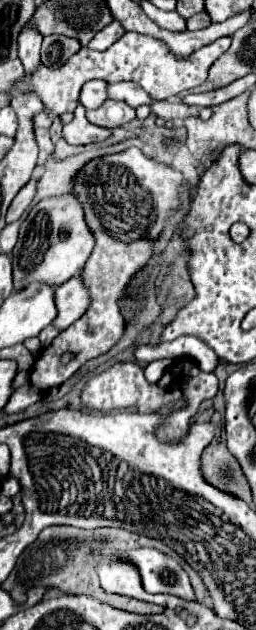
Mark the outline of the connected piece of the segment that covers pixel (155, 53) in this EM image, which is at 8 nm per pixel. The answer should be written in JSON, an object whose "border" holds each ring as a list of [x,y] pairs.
{"border":[[[127,32],[111,48],[107,48],[103,52],[81,48],[67,64],[63,64],[59,68],[47,68],[41,64],[39,70],[33,76],[25,76],[17,84],[17,88],[25,90],[25,92],[27,90],[35,92],[35,96],[39,96],[43,104],[47,104],[47,108],[51,110],[53,116],[59,116],[63,112],[73,112],[79,104],[79,92],[81,92],[83,84],[93,78],[105,80],[109,84],[125,82],[125,80],[137,82],[155,100],[167,100],[185,90],[201,86],[207,80],[207,72],[209,72],[211,64],[229,48],[229,44],[231,44],[231,38],[219,38],[213,44],[199,48],[199,52],[193,52],[191,56],[181,58],[181,56],[175,56],[171,52],[171,48],[167,48],[167,44],[159,38],[143,36],[137,32]]]}

